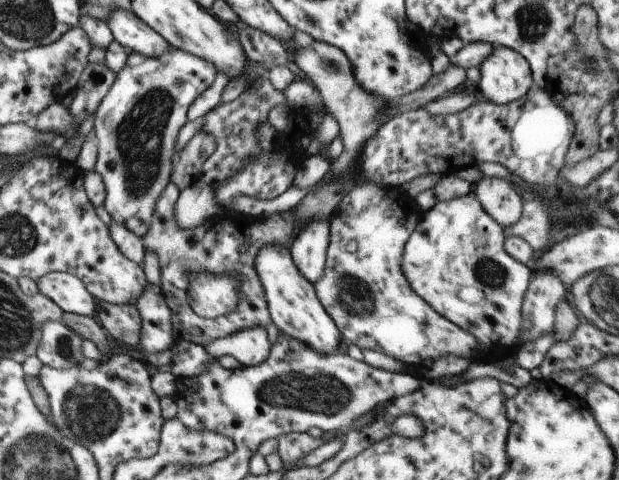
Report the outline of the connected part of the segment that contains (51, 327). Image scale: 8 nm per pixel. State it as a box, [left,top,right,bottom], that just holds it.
[36,321,85,369]

